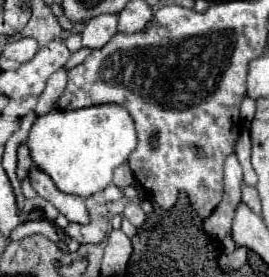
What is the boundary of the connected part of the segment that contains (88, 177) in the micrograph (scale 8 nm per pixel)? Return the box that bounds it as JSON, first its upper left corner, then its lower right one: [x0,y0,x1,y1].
[26,105,136,197]

